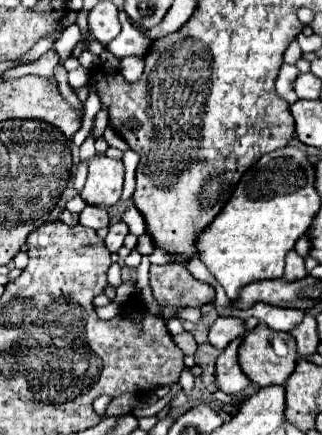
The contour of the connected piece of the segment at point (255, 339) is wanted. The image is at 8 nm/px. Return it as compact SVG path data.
M259 322L239 346L239 366L245 376L257 386L273 386L285 384L285 380L293 374L297 362L297 348L291 334L279 334L289 346L287 356L277 356L271 348L271 338L275 330L269 330L263 322Z

